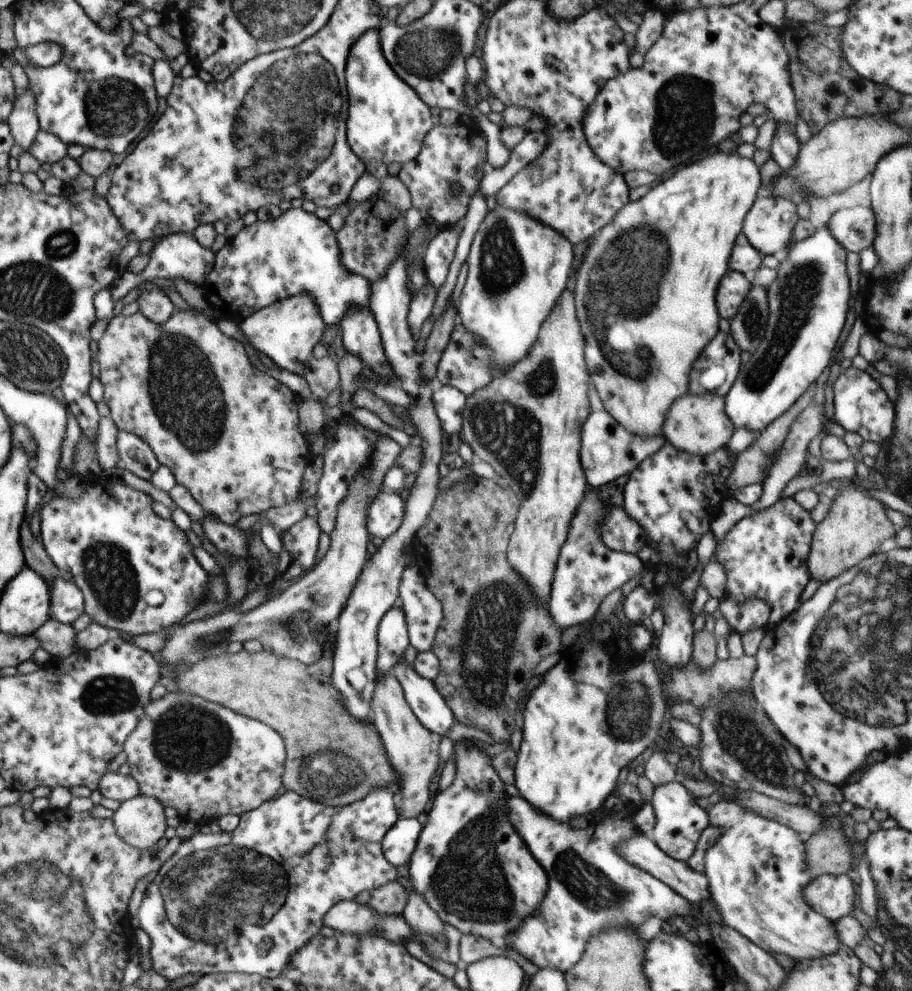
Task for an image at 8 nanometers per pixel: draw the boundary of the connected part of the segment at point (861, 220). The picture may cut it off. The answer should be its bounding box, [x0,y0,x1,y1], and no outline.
[828,206,876,253]

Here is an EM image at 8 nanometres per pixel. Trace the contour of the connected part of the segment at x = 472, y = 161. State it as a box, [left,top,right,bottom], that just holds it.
[398,119,489,227]

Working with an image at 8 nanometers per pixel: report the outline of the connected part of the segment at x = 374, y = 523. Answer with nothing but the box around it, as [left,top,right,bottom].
[366,486,405,540]

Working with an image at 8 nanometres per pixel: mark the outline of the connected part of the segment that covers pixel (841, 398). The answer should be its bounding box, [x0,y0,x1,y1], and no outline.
[834,367,896,445]

